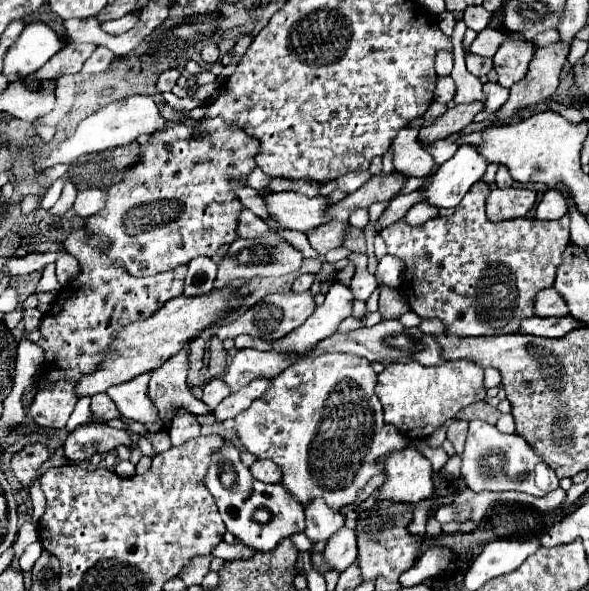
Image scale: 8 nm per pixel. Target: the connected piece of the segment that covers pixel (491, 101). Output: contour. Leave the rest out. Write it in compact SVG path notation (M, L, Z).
M485 82L483 84L483 92L485 92L485 108L477 114L474 118L474 122L483 122L487 120L491 114L495 114L503 104L505 100L509 98L509 90L499 86L497 82Z

